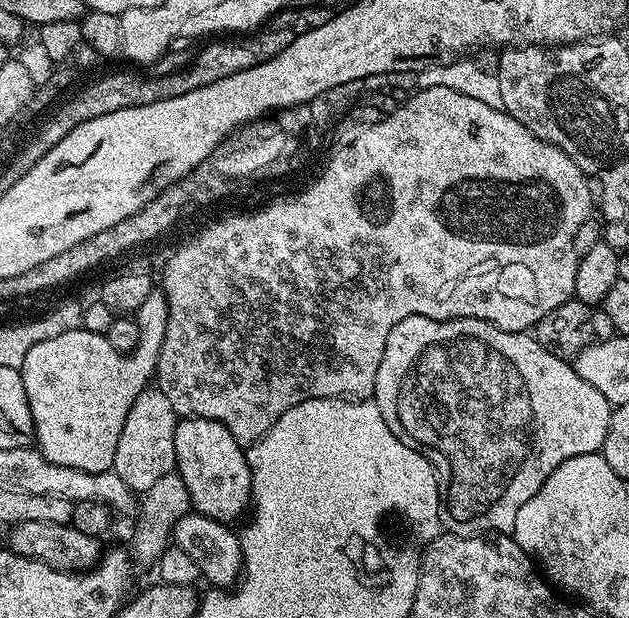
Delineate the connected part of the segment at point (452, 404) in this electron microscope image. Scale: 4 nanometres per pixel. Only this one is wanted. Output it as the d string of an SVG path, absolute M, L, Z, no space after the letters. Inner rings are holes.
M412 315L396 323L396 327L392 327L392 335L388 335L388 343L384 347L384 359L380 359L380 371L376 371L372 400L378 406L380 415L384 415L384 423L388 423L392 435L396 435L400 443L424 454L434 465L434 471L438 474L438 488L442 503L441 524L449 532L459 535L509 534L514 528L520 507L524 507L524 503L528 503L528 499L532 499L532 495L540 491L544 479L548 479L548 475L552 475L552 471L556 471L560 463L576 455L588 455L601 450L604 439L608 435L608 423L612 412L610 401L604 399L604 395L600 395L600 391L596 391L592 383L584 383L584 379L580 379L573 364L565 356L543 345L537 336L529 332L504 331L492 323L471 317L441 321Z

